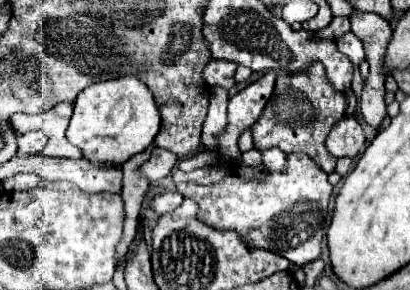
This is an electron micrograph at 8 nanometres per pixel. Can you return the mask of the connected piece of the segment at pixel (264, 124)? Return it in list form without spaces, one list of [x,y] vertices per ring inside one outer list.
[[[320,61],[312,63],[300,75],[278,75],[276,87],[256,125],[250,127],[254,147],[266,151],[272,147],[284,153],[306,153],[324,173],[334,173],[336,157],[326,149],[326,137],[346,115],[346,93],[332,87]]]

